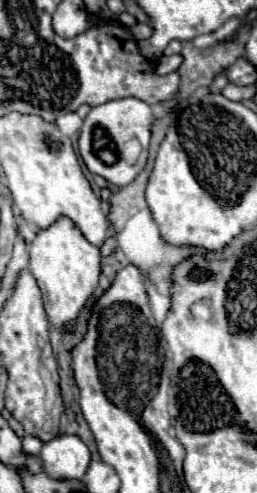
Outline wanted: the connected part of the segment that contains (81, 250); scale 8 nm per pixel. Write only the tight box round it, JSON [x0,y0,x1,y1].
[29,217,99,329]

